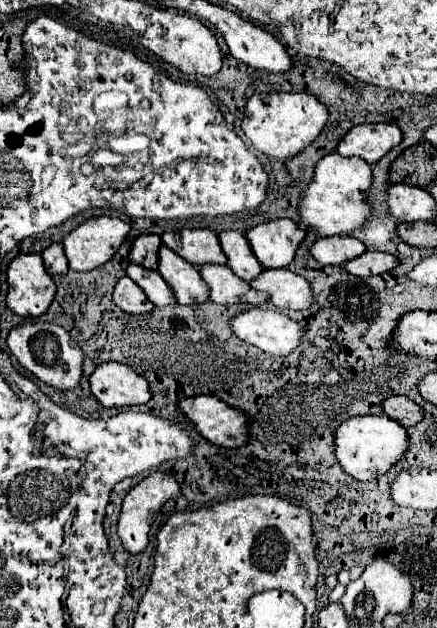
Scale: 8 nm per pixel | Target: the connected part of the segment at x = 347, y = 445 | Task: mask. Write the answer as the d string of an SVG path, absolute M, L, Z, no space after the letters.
M387 415L351 417L335 431L335 455L343 465L343 469L359 481L371 481L387 473L397 461L403 459L407 447L409 447L407 429Z

